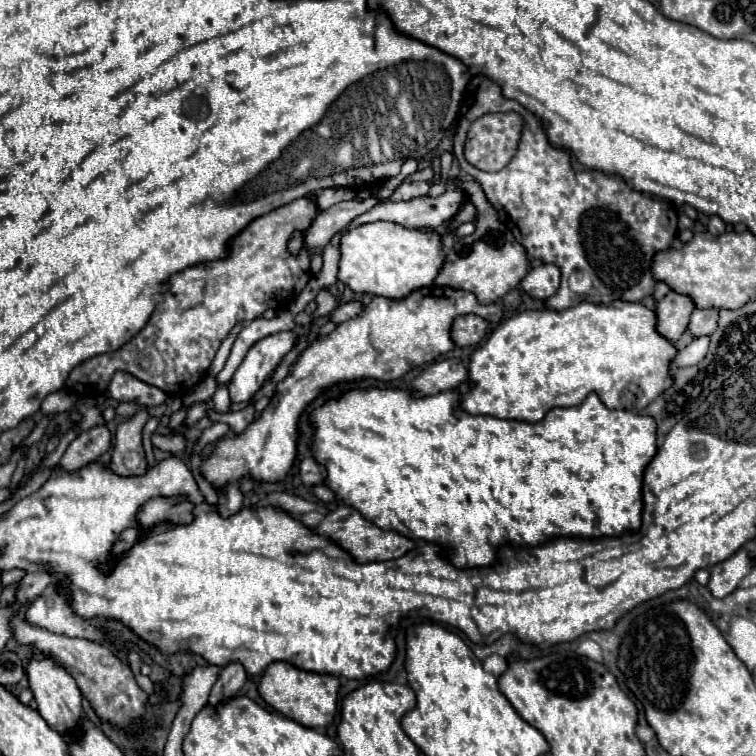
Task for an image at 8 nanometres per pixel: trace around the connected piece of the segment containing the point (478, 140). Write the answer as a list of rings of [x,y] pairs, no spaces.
[[[514,111],[512,113],[488,113],[476,119],[468,131],[466,145],[464,145],[466,161],[480,171],[494,173],[494,171],[504,169],[510,163],[510,159],[516,155],[518,145],[520,145],[520,137],[522,137],[520,119],[522,119],[520,113],[514,113]]]

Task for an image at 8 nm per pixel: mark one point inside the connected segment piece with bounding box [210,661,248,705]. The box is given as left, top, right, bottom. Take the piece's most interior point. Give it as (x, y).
(232, 677)

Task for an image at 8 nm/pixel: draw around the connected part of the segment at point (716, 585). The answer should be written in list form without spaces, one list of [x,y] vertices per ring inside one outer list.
[[[740,549],[726,561],[714,565],[710,569],[710,583],[708,583],[712,595],[714,597],[730,595],[752,567],[754,567],[754,559],[748,549]]]

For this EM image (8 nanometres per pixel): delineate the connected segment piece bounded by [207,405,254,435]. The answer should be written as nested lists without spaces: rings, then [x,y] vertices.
[[[250,405],[250,407],[246,407],[246,409],[242,409],[242,411],[230,411],[230,413],[219,413],[214,407],[209,409],[207,416],[213,422],[222,422],[226,423],[228,427],[230,427],[230,431],[232,433],[236,433],[236,435],[240,435],[252,421],[254,421],[254,407]]]

